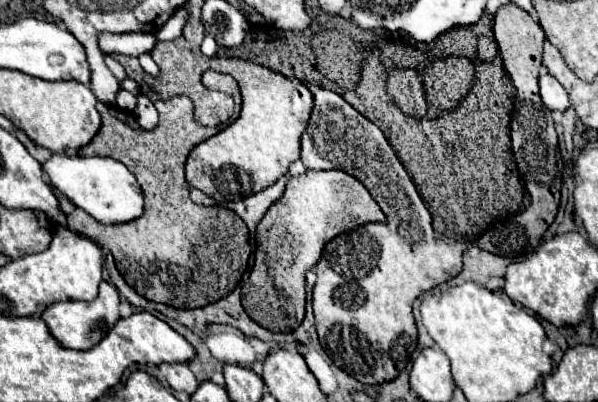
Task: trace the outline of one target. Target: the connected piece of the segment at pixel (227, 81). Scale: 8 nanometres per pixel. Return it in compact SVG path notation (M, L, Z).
M205 71L202 75L202 82L205 87L212 87L212 90L220 90L233 97L235 101L235 115L233 115L233 119L237 119L242 105L237 81L231 75L223 75L223 73L217 73L217 71Z

